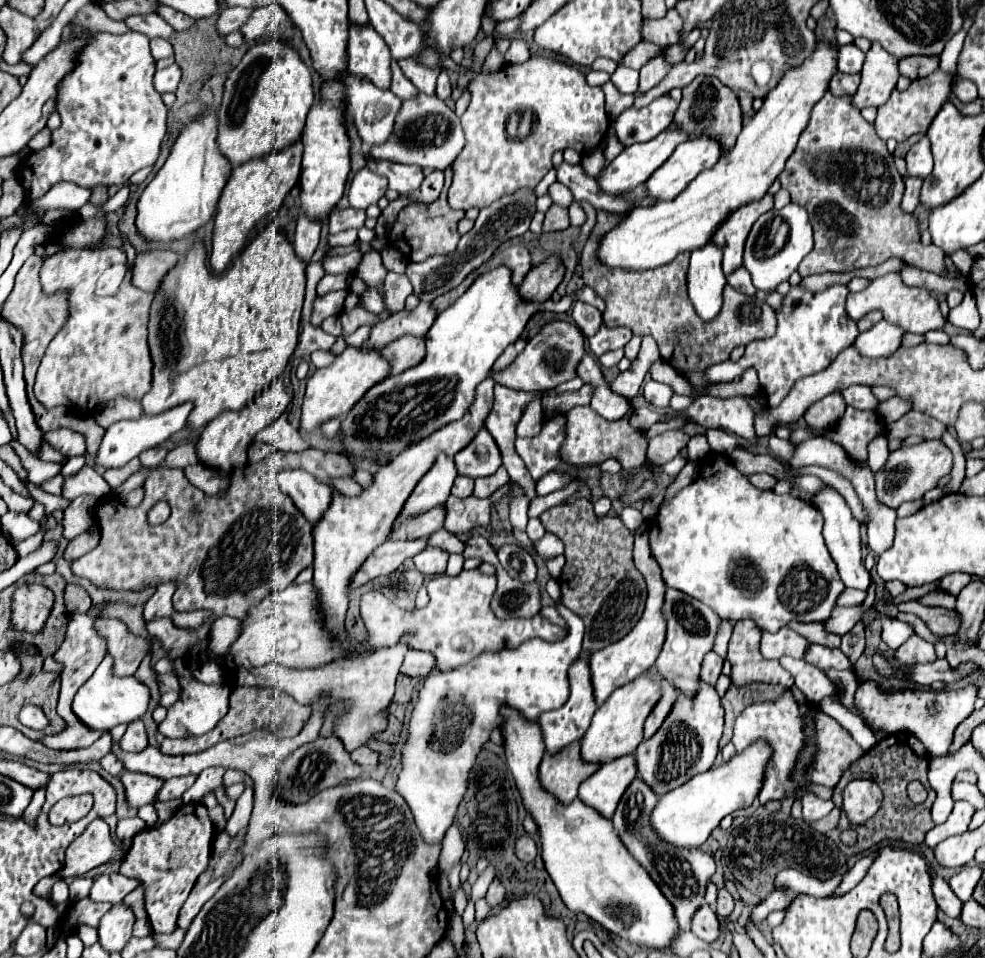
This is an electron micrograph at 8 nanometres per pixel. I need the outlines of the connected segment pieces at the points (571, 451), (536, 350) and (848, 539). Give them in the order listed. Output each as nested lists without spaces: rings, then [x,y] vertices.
[[[589,405],[575,406],[567,412],[567,438],[561,448],[561,458],[571,462],[573,466],[589,466],[597,462],[605,462],[607,458],[619,458],[623,468],[637,468],[645,462],[647,440],[639,430],[633,430],[625,418],[621,420],[605,420]]]
[[[551,320],[527,342],[525,350],[515,358],[515,362],[507,366],[503,372],[495,374],[493,380],[513,390],[525,390],[525,392],[551,390],[577,376],[577,366],[581,364],[585,354],[587,350],[583,332],[567,320]]]
[[[823,484],[819,492],[813,494],[813,506],[819,508],[819,512],[825,518],[825,526],[823,526],[823,538],[825,544],[839,568],[839,576],[843,580],[845,586],[849,588],[859,588],[859,590],[867,590],[871,584],[869,572],[863,566],[863,556],[861,556],[861,538],[859,538],[859,522],[853,518],[851,508],[847,506],[845,498],[829,484]]]

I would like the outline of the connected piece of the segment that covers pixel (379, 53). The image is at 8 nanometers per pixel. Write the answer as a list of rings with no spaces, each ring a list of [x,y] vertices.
[[[349,24],[347,68],[357,76],[369,78],[379,88],[389,88],[391,82],[391,50],[383,36],[367,24]]]

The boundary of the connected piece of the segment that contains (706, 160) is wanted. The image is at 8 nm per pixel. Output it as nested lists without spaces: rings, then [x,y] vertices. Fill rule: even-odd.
[[[701,136],[701,138],[695,138],[695,140],[687,140],[683,144],[679,144],[675,148],[675,152],[667,158],[667,162],[663,166],[659,166],[653,176],[647,180],[647,192],[645,196],[651,198],[653,202],[663,202],[663,200],[673,200],[677,198],[685,186],[697,176],[701,174],[703,170],[707,168],[713,168],[717,164],[721,156],[721,146],[713,140],[713,138],[707,138],[707,136]]]

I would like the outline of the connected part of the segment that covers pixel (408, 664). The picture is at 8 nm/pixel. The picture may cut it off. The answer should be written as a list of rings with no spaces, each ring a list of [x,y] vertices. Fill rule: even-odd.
[[[409,650],[407,656],[405,656],[405,662],[401,666],[401,672],[407,674],[407,676],[421,676],[421,678],[425,678],[435,666],[437,666],[437,660],[433,660],[431,652]]]

